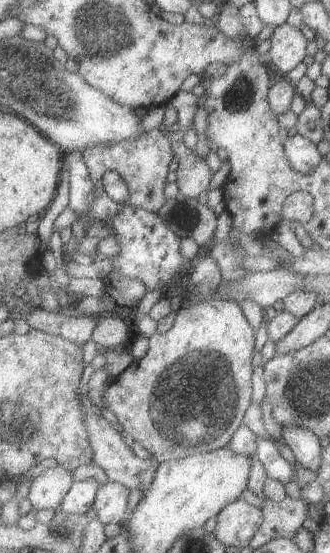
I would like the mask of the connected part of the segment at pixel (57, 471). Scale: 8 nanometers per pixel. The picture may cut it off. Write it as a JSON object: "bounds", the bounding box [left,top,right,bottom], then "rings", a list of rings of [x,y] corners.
{"bounds":[28,465,74,511],"rings":[[[62,465],[46,469],[34,479],[28,493],[33,509],[58,511],[74,482],[70,470]]]}

